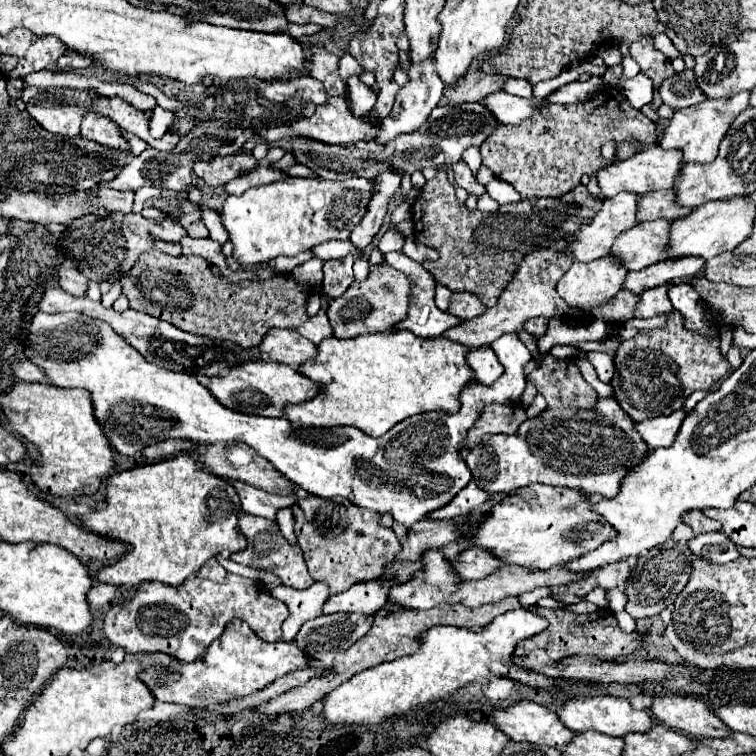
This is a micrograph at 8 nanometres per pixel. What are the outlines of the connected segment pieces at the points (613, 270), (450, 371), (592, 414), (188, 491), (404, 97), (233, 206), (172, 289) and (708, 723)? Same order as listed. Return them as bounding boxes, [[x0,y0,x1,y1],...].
[[556,257,628,313],[284,333,472,437],[466,397,646,497],[78,455,244,589],[378,57,444,141],[222,177,372,265],[120,249,310,349],[650,695,732,737]]

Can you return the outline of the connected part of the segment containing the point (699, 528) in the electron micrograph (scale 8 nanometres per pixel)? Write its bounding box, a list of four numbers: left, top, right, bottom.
[682,511,720,535]

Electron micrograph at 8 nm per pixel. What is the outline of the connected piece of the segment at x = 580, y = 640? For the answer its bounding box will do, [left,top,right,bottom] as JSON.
[527,605,641,661]

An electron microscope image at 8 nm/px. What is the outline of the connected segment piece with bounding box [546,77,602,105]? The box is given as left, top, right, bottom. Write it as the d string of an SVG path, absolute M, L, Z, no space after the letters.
M590 77L588 81L572 81L560 89L556 89L554 93L550 93L546 99L550 103L580 103L580 101L588 101L588 97L592 97L598 89L602 87L602 79L600 77Z

